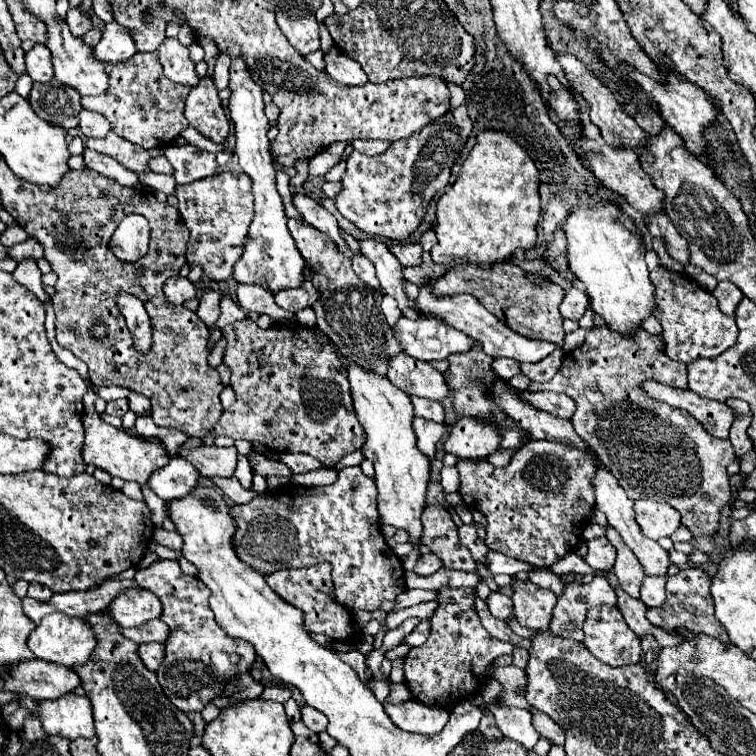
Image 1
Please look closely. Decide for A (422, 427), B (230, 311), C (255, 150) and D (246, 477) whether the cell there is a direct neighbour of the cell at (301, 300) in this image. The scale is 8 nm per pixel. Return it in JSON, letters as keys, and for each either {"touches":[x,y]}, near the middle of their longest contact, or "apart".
{"A":"apart","B":"apart","C":{"touches":[296,285]},"D":"apart"}

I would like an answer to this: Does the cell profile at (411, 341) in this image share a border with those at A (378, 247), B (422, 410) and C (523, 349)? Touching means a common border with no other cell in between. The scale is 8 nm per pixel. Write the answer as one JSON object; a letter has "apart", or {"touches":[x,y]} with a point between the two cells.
{"A":{"touches":[410,318]},"B":"apart","C":{"touches":[448,324]}}

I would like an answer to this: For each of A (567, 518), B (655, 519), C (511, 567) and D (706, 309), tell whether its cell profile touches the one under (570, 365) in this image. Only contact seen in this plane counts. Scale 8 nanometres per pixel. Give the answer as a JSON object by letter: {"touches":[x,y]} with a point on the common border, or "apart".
{"A":{"touches":[595,455]},"B":{"touches":[665,503]},"C":"apart","D":{"touches":[668,355]}}

